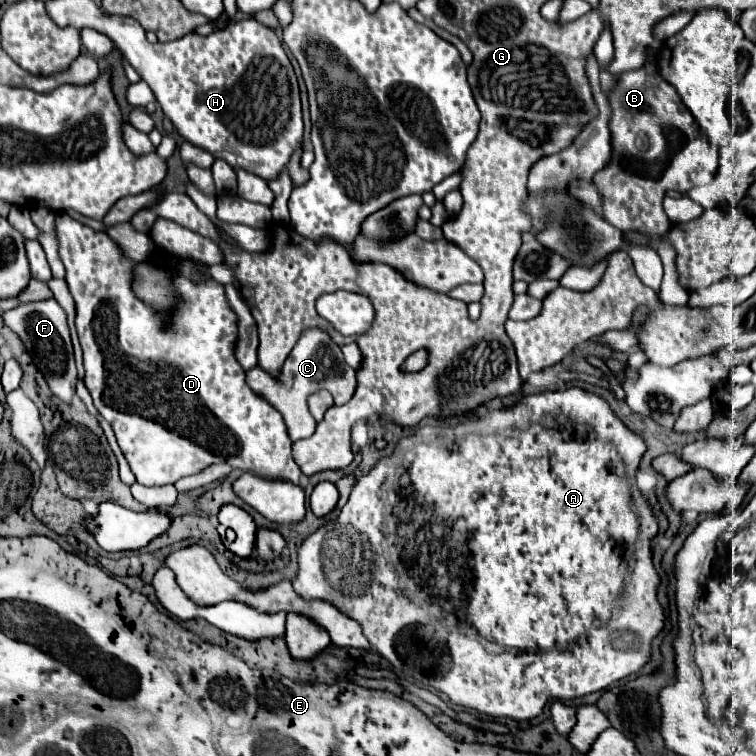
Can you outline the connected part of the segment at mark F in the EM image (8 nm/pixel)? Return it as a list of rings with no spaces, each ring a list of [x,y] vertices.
[[[56,299],[36,301],[36,303],[20,303],[10,311],[2,313],[4,325],[12,329],[24,343],[26,351],[34,355],[34,365],[38,371],[42,371],[50,391],[64,403],[72,403],[72,397],[76,393],[76,365],[74,365],[74,351],[70,343],[70,331],[66,325],[66,313],[62,313],[62,307],[58,307]]]

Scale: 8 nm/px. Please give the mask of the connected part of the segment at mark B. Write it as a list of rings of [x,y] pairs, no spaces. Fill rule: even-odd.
[[[646,63],[638,71],[620,75],[608,101],[612,107],[610,129],[616,141],[612,145],[616,157],[612,157],[606,169],[594,175],[594,185],[602,195],[604,217],[624,233],[666,233],[668,217],[664,217],[662,209],[664,191],[674,189],[686,193],[696,187],[700,183],[704,157],[708,153],[718,153],[718,149],[704,139],[696,119],[678,99],[674,87],[658,75],[656,63]]]

